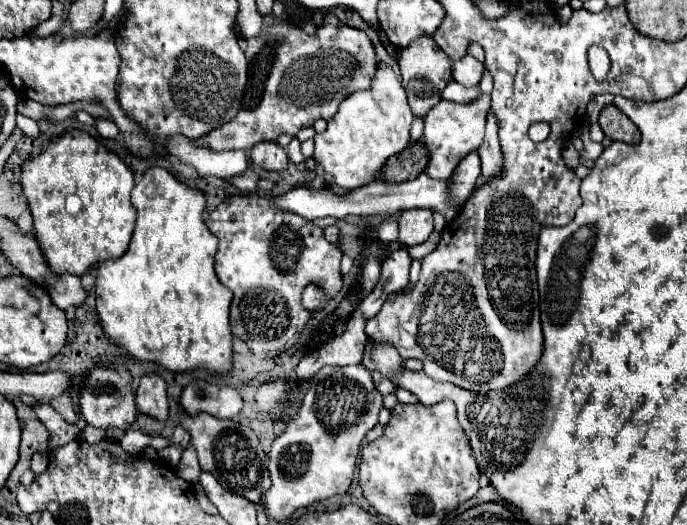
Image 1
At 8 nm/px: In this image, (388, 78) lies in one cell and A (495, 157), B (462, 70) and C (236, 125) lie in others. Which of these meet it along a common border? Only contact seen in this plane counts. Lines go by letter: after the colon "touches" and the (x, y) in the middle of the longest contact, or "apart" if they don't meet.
A: apart
B: apart
C: touches (356, 91)

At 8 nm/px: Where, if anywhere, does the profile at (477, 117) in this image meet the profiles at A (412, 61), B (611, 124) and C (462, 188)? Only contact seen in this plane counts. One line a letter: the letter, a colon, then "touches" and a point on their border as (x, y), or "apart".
A: touches (432, 107)
B: apart
C: touches (460, 163)

